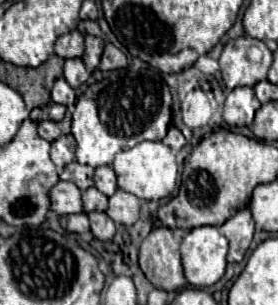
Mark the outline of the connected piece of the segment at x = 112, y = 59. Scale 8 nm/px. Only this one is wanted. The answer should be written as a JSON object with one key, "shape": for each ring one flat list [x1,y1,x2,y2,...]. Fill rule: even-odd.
{"shape":[[107,43,105,51,103,51,103,57,101,57,99,69,111,71,111,69,123,69,123,67,127,67,127,57,115,45]]}

